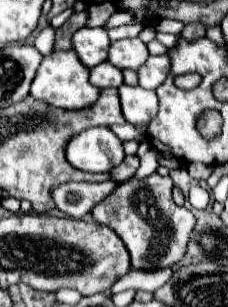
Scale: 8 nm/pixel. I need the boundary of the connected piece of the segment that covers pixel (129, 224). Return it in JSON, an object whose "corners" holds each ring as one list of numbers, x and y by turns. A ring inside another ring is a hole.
{"corners":[[150,174,148,178,130,178,118,184,110,196,96,204,92,216,96,222,110,226,122,238,130,252,132,268,140,270,156,270,176,264,180,256,184,256,188,236,196,224,190,210,174,204,170,176,160,174]]}

